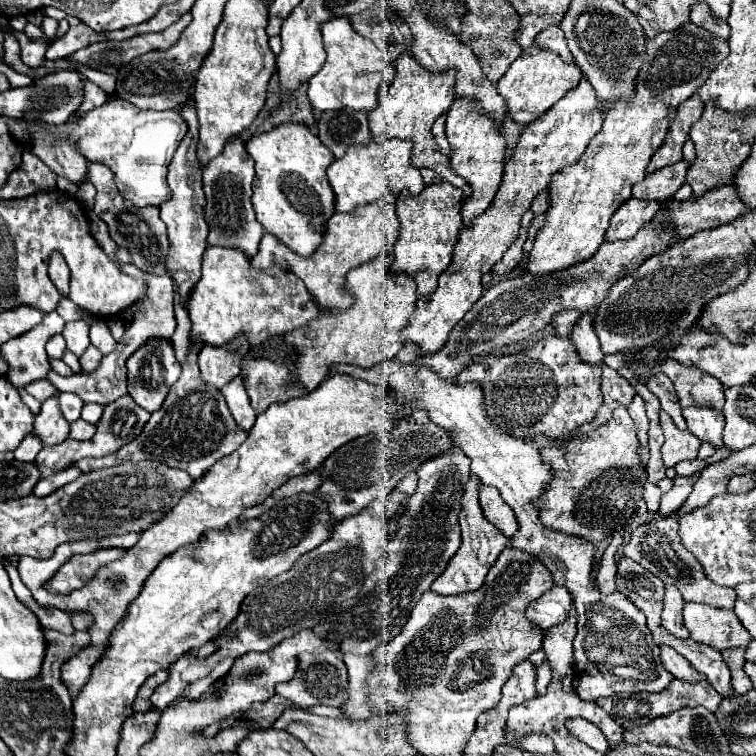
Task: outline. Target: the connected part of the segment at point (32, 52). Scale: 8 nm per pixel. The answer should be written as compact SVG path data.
M18 31L14 35L16 35L20 49L22 49L22 61L28 67L38 67L46 59L48 43L44 39L28 39L24 33L18 33Z

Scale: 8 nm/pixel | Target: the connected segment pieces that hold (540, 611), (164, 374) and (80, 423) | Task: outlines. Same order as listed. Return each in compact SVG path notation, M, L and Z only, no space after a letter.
M554 585L542 597L534 599L526 607L524 615L536 627L550 629L550 627L562 623L568 617L570 607L572 607L572 595L570 595L570 591L566 591L566 587Z
M152 339L150 343L144 343L142 347L138 347L126 361L126 367L128 367L128 391L132 399L150 413L160 409L170 387L176 383L182 371L174 359L172 343L166 343L164 339Z
M76 419L74 423L70 423L72 439L90 439L90 435L94 435L94 425L86 423L84 419Z

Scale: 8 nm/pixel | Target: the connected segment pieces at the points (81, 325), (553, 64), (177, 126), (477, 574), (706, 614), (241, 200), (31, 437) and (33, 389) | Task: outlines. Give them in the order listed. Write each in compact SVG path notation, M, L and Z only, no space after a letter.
M74 321L74 323L66 323L62 335L70 347L70 351L74 351L76 355L82 355L84 349L90 345L88 339L88 325L84 321Z
M528 47L518 61L496 83L498 93L506 99L508 113L514 123L528 123L548 111L558 99L562 99L572 87L580 83L582 71L576 65L566 65L556 53L538 47Z
M110 97L104 105L84 113L78 123L56 125L54 131L74 139L88 161L104 163L114 173L120 195L134 205L160 205L170 199L166 171L186 133L186 123L178 111L138 111L132 103L126 103L126 99Z
M470 475L470 481L466 483L466 491L464 491L464 497L462 497L462 511L458 515L460 527L462 527L462 545L456 551L454 559L450 559L446 571L432 583L432 587L430 587L432 591L458 591L458 593L466 593L466 591L480 589L480 585L484 583L484 579L488 575L488 569L494 565L496 557L508 545L508 537L504 537L502 531L498 531L498 527L494 527L482 515L482 507L478 503L478 487L480 487L478 477Z
M702 603L684 605L684 625L690 637L698 643L706 643L718 651L730 647L746 647L750 633L742 627L734 609L706 607Z
M230 139L216 159L212 159L204 171L204 193L206 193L206 207L204 219L210 227L208 245L224 245L240 249L248 259L258 253L264 227L258 223L254 209L252 209L252 179L254 179L254 161L246 153L244 141Z
M28 433L18 448L13 452L16 460L33 462L42 448L42 442L34 433Z
M40 379L40 381L28 383L24 389L26 389L32 397L36 397L38 401L44 401L44 399L48 399L48 397L52 397L52 395L56 393L56 387L47 379Z

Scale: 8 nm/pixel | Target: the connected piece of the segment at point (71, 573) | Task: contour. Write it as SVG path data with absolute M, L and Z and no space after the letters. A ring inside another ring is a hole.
M122 547L100 549L92 555L76 555L68 563L64 563L58 573L46 585L54 593L70 593L74 589L84 587L98 571L98 567L106 567L108 563L120 559L126 553Z

